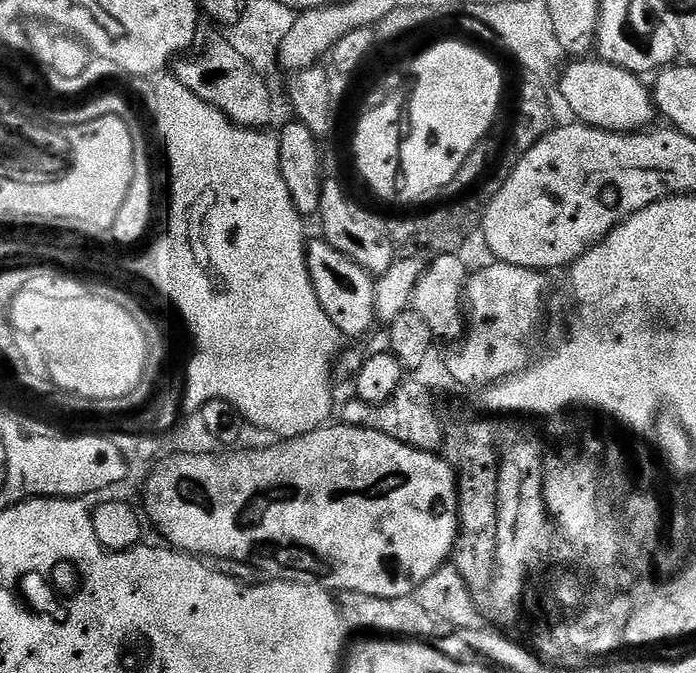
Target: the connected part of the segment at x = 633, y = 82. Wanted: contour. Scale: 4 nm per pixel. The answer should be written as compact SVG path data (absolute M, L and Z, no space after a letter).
M576 58L569 64L572 65L560 76L560 92L579 123L607 132L638 132L653 123L654 96L637 73L627 72L599 58Z

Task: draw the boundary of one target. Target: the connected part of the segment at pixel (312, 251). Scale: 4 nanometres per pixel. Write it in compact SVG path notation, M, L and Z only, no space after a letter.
M323 238L314 241L311 239L306 250L307 269L310 270L315 294L318 295L327 317L334 322L335 328L347 339L358 338L368 333L377 323L375 279L352 259L334 250Z

